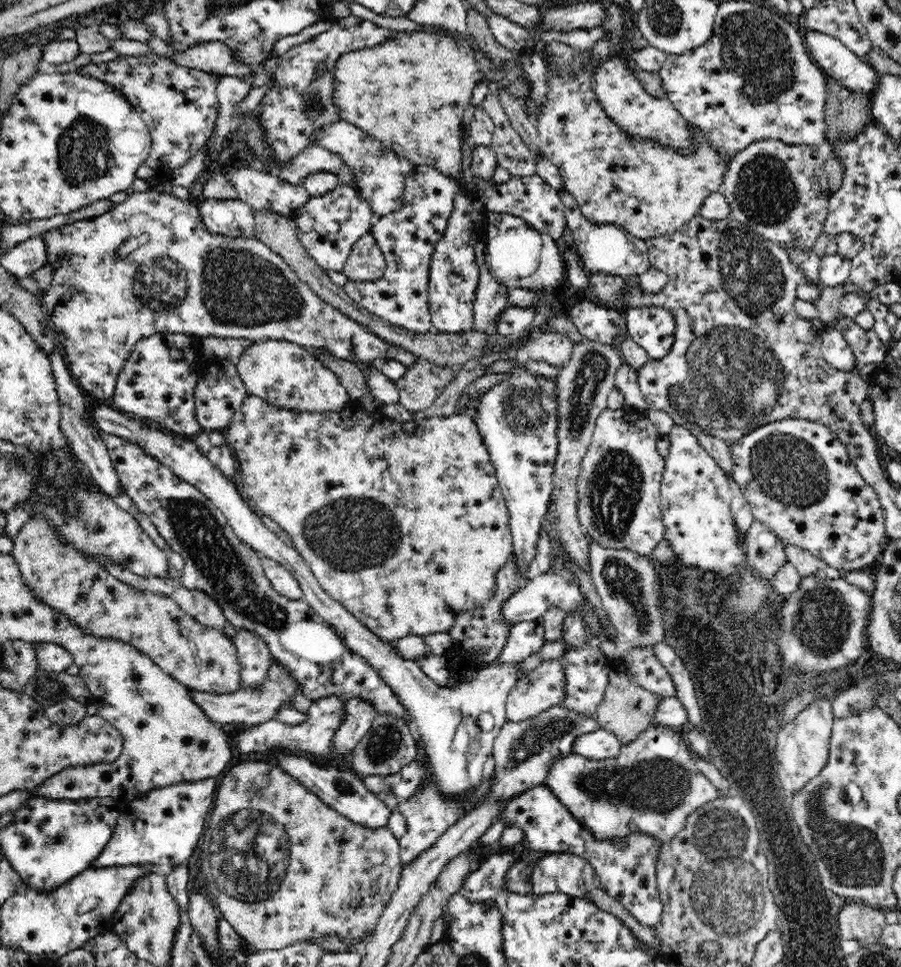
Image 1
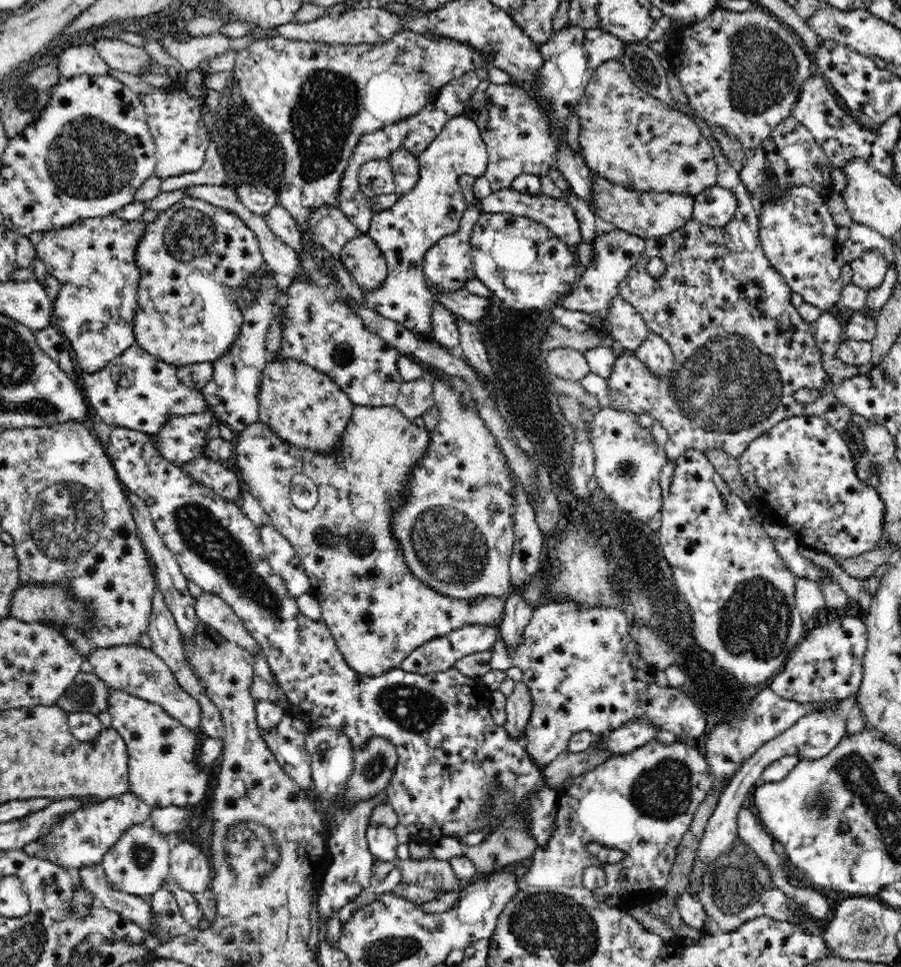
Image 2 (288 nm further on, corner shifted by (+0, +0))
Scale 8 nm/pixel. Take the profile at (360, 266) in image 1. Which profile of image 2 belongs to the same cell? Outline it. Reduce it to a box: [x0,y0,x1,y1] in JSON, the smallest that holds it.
[338,234,388,290]

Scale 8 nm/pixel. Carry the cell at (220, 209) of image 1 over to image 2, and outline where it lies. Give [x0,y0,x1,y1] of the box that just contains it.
[134,198,266,368]

